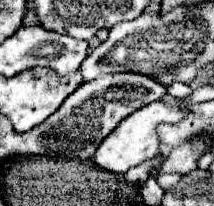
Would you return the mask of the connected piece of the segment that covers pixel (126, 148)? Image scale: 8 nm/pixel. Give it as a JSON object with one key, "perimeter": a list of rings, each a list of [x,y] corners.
{"perimeter":[[[155,101],[151,105],[145,105],[143,109],[131,113],[131,117],[125,117],[111,135],[107,135],[107,139],[103,139],[97,147],[97,151],[93,153],[91,161],[95,165],[99,165],[101,169],[107,169],[111,173],[125,173],[127,169],[143,163],[149,157],[155,157],[159,151],[159,137],[157,137],[157,125],[159,123],[177,123],[183,119],[183,113],[187,109],[173,109],[173,107],[165,107],[163,103]]]}

